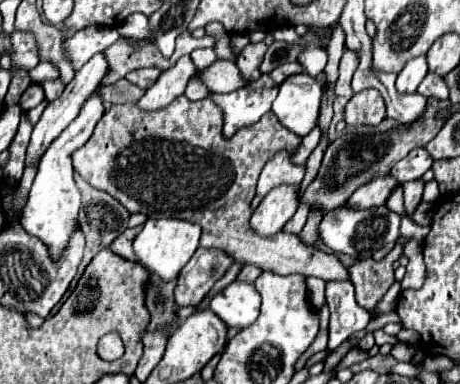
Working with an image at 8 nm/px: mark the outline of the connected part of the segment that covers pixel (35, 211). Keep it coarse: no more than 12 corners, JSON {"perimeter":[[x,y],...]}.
{"perimeter":[[95,90],[77,118],[45,150],[23,228],[65,248],[81,196],[71,154],[105,112]]}

